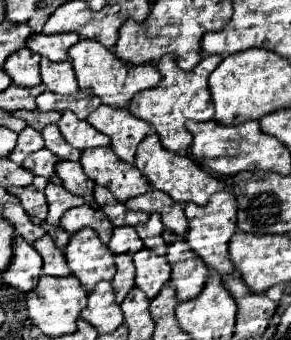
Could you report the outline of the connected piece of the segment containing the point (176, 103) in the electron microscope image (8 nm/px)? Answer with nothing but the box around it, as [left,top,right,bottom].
[129,55,223,153]

